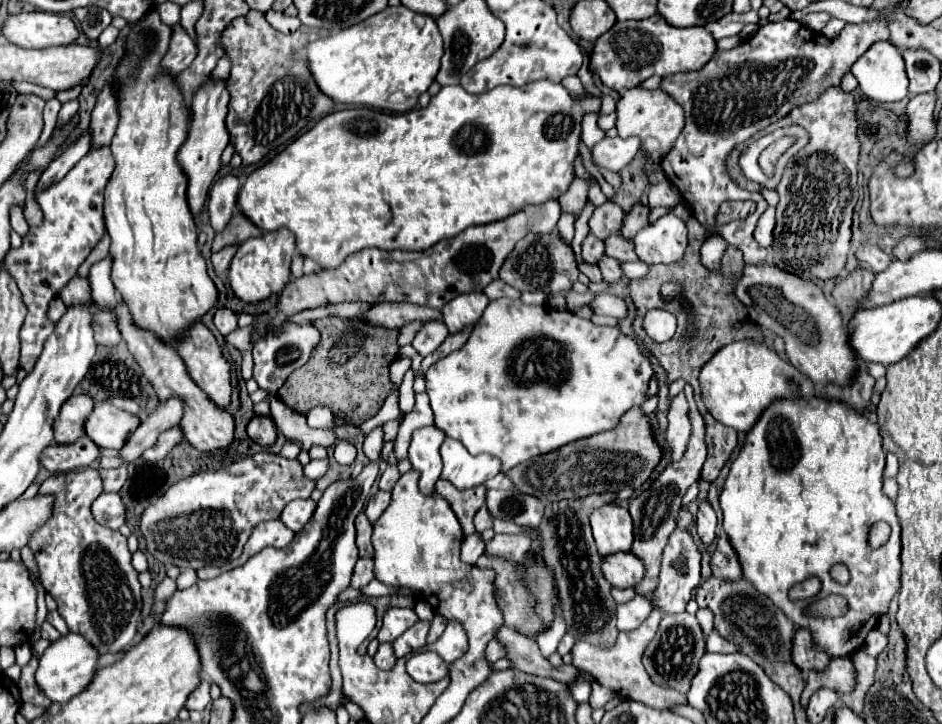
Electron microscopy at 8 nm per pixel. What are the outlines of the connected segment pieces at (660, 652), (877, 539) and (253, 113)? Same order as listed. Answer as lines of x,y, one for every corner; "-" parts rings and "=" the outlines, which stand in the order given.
688,613
664,615
656,637
650,641
650,645
646,647
646,651
642,655
644,669
656,685
668,687
668,689
674,689
674,691
686,695
690,689
690,681
694,679
694,675
698,671
698,663
704,655
704,643
706,643
706,637
694,615
688,615
=
880,521
880,523
876,523
876,525
874,525
874,529
870,531
870,543
878,547
878,545
882,545
882,543
886,541
886,537
888,537
888,535
890,535
890,527
888,527
886,523
882,523
882,521
=
248,11
244,17
236,17
228,29
220,37
220,47
224,49
224,55
230,59
230,75
226,79
226,89
230,93
228,103
228,117
226,117
226,129
230,133
230,143
234,145
236,153
242,157
242,165
254,165
262,161
270,151
286,147
288,141
296,141
298,135
304,131
310,131
322,117
334,111
334,99
326,97
320,87
316,85
312,71
308,67
306,59
306,45
310,41
318,41
328,37
328,29
316,29
302,25
298,31
284,35
272,29
260,11

